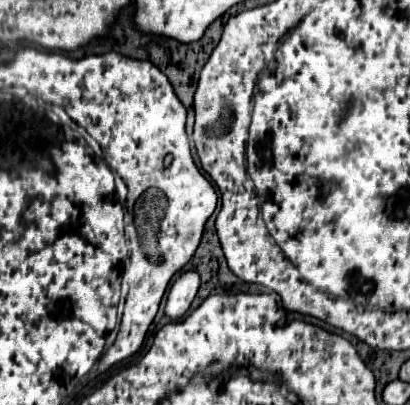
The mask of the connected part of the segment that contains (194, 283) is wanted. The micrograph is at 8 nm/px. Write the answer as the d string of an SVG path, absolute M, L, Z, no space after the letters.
M187 270L183 274L179 274L169 290L167 296L167 306L165 306L165 314L171 320L179 320L181 316L185 316L185 312L189 310L197 290L199 290L199 274L195 270Z

